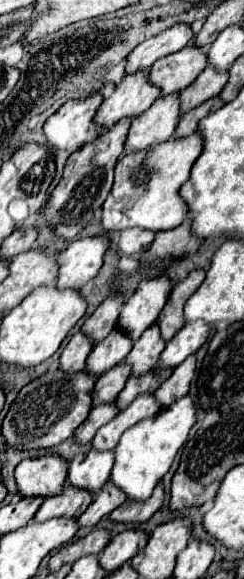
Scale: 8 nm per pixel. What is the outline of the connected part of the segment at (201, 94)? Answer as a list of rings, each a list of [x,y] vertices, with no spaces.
[[[206,67],[198,75],[198,79],[180,93],[180,115],[186,115],[190,109],[216,97],[226,85],[226,79],[228,79],[228,73],[218,73],[214,71],[214,67]]]

